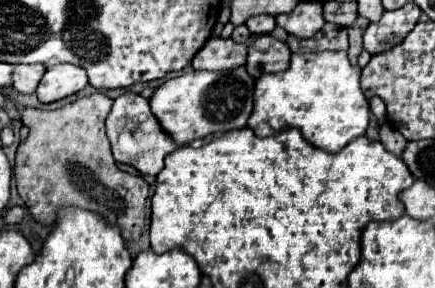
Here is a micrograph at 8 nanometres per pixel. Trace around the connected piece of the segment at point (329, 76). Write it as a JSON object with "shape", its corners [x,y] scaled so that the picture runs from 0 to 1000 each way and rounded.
{"shape":[[[793,177],[674,184],[664,240],[600,260],[586,281],[586,358],[568,441],[577,441],[591,476],[618,476],[678,441],[715,503],[775,531],[811,483],[834,476],[848,441],[853,372],[825,302],[825,274],[830,240],[802,219]]]}

